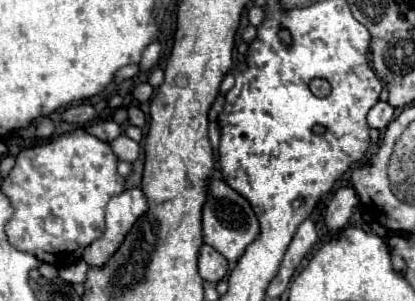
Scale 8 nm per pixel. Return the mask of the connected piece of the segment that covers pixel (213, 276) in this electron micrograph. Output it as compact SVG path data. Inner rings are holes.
M201 245L199 249L199 275L205 281L217 283L229 271L227 259L215 251L211 245Z

